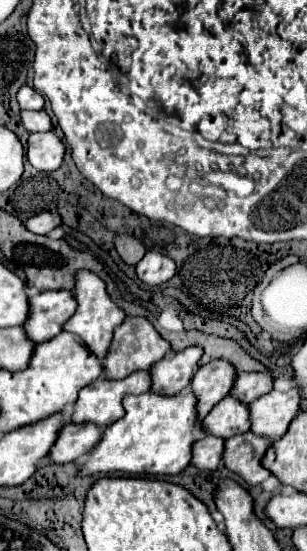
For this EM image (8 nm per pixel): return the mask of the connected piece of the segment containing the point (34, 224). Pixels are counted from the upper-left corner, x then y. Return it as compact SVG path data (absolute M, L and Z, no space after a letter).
M40 212L34 214L30 220L26 220L26 228L34 234L50 234L56 226L62 224L62 216L54 212Z

